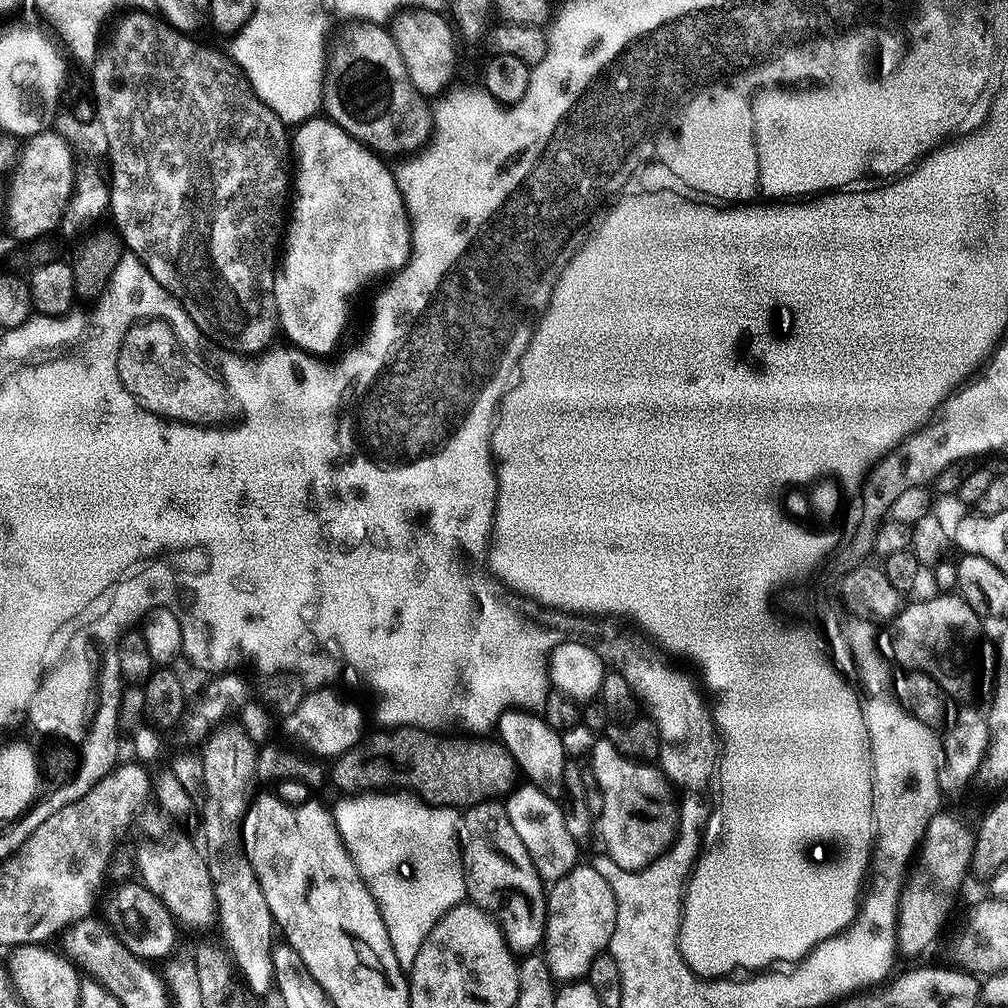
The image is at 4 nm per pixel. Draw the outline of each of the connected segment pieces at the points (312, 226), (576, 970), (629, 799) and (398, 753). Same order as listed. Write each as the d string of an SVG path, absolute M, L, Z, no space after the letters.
M317 114L310 120L305 120L303 124L295 129L290 140L290 152L294 157L294 199L290 204L290 219L286 224L286 239L283 241L282 255L278 260L276 277L274 278L274 298L276 299L276 319L281 333L285 332L289 336L291 343L295 347L302 348L306 352L313 354L328 354L332 347L340 338L344 327L348 324L348 299L363 286L367 280L372 280L375 276L395 274L400 271L408 262L408 255L412 253L412 221L408 218L408 211L404 205L402 194L396 185L396 177L391 167L387 168L383 164L377 153L364 145L361 140L356 140L342 126L338 126L327 115Z
M580 862L570 870L561 880L555 881L547 889L548 918L544 922L544 939L542 941L542 955L548 963L548 972L556 982L580 982L585 979L594 963L594 958L605 955L608 943L614 934L616 925L616 899L614 890L610 890L610 882L594 870L591 863Z
M606 738L595 741L590 760L590 770L604 795L602 814L598 818L600 836L604 839L603 851L628 872L650 866L676 839L680 813L677 797L672 797L673 785L659 767L631 760Z
M427 728L376 730L349 752L335 757L332 780L348 794L359 790L407 790L427 804L457 810L473 808L483 800L507 797L518 784L514 758L499 739L471 740L468 736L471 735L437 734Z

